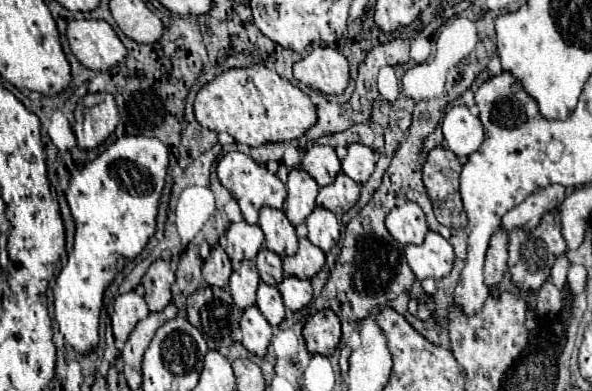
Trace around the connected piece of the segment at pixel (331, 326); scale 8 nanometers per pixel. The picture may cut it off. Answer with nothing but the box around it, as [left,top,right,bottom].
[303,309,341,355]

